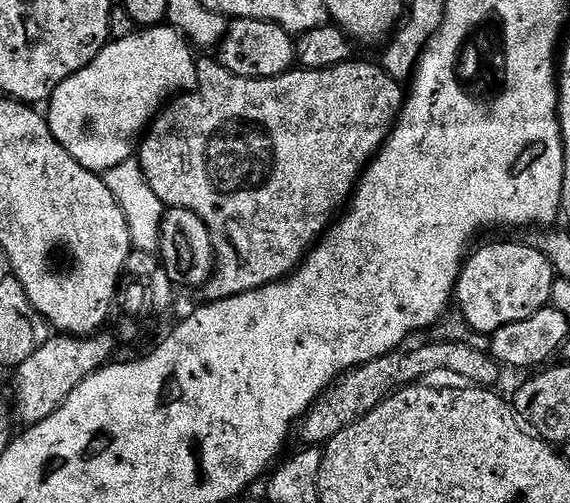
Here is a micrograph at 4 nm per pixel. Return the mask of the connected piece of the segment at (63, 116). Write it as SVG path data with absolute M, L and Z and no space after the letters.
M157 26L154 28L146 28L137 31L135 36L130 38L122 38L121 40L112 40L105 44L104 49L90 61L82 70L78 70L70 78L66 78L66 82L62 82L54 90L52 99L47 101L46 119L50 130L54 134L54 138L60 143L71 156L84 168L97 174L109 172L114 166L118 166L122 162L133 159L134 153L137 151L138 145L145 132L148 131L153 120L156 119L158 113L175 97L177 94L192 92L198 86L198 74L196 73L197 57L194 53L193 45L189 44L175 28L171 26Z

